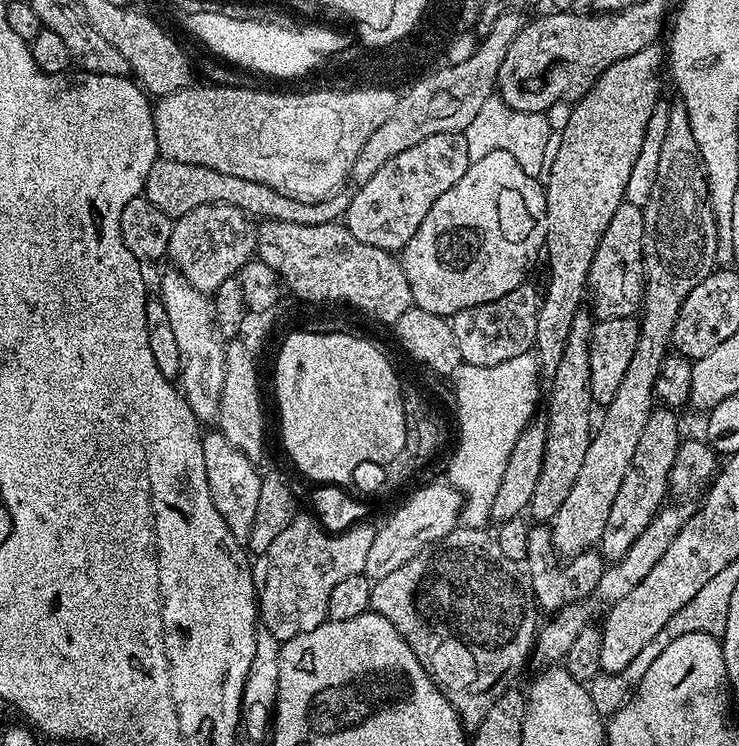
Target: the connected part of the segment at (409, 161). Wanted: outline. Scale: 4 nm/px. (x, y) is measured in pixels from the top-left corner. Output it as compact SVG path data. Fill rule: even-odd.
M464 132L450 134L434 134L418 142L418 146L410 146L410 150L402 150L402 154L394 154L370 182L359 185L352 192L352 201L348 207L346 226L358 242L366 242L366 246L378 246L383 252L399 253L414 238L418 226L422 226L422 218L430 214L430 206L450 190L466 174L472 160L466 146Z

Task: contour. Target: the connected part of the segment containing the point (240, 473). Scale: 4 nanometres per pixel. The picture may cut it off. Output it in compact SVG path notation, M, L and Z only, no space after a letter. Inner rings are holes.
M219 430L208 431L201 437L202 454L206 465L206 482L210 490L211 501L218 509L218 514L226 522L227 528L236 541L245 543L253 526L258 495L263 477L256 472L255 463L243 455Z

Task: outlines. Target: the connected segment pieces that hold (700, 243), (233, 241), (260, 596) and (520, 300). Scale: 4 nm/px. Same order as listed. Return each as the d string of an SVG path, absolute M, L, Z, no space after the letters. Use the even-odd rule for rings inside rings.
M683 102L675 103L668 104L666 138L662 140L662 155L658 158L658 178L654 182L650 202L646 202L644 207L644 302L638 316L638 347L626 365L626 374L622 374L618 390L614 390L614 399L603 409L604 417L601 420L599 417L595 425L590 446L586 446L586 458L578 469L578 478L574 478L574 486L570 486L566 502L562 502L562 510L558 510L558 514L550 521L552 545L564 558L574 557L579 552L595 549L599 545L602 530L606 530L606 518L610 518L610 506L614 506L614 497L622 487L626 470L630 470L630 458L634 458L634 449L638 447L642 429L654 411L658 370L662 370L662 362L670 354L678 310L682 310L686 294L690 294L690 290L694 290L694 286L698 286L698 282L702 282L702 278L706 278L717 267L716 255L722 251L712 197L708 195L706 166L702 162L698 142L694 140L694 130L690 128L686 106Z
M211 204L175 217L167 259L176 263L173 264L175 271L182 273L190 286L212 294L222 282L233 279L244 263L253 259L255 250L254 224L246 213L234 206Z
M307 515L295 516L290 526L270 542L270 547L251 561L259 623L281 642L324 624L328 619L330 590L342 578L363 573L366 550L370 550L376 533L373 525L361 522L345 532L329 534L320 527L315 515Z
M532 282L520 284L510 294L494 298L494 302L482 302L482 306L466 306L450 318L454 339L458 341L458 354L461 361L470 366L498 366L518 354L532 352L534 334L538 330L538 310L541 293L536 292Z

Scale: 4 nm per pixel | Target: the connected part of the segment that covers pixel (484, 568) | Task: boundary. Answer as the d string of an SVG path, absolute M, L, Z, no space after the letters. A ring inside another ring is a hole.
M457 526L453 532L446 534L429 548L423 548L414 558L410 558L410 562L406 562L406 566L398 566L398 570L386 574L386 578L375 581L372 586L371 611L382 614L392 623L394 630L398 630L398 634L402 634L402 638L410 646L410 650L414 650L418 662L422 662L422 666L434 682L434 686L450 702L450 706L454 706L454 710L460 716L460 723L468 730L475 730L484 721L490 706L496 700L498 689L501 687L499 684L503 682L504 676L510 675L527 658L528 652L530 656L538 631L538 623L536 624L538 605L535 596L532 594L531 587L526 583L526 576L521 565L515 560L506 558L506 554L502 554L502 546L498 546L495 535L484 528Z

